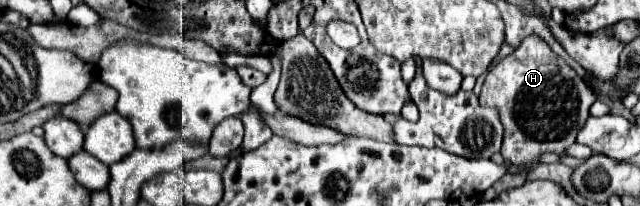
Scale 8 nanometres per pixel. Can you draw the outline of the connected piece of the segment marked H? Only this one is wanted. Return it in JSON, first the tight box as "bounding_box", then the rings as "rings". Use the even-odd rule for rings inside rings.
{"bounding_box":[480,35,596,169],"rings":[[[528,35],[514,53],[494,65],[486,73],[480,93],[480,105],[494,107],[500,113],[500,121],[504,125],[502,157],[508,163],[526,169],[538,165],[544,153],[566,151],[590,117],[594,101],[596,95],[584,79],[578,77],[576,71],[538,35]]]}

